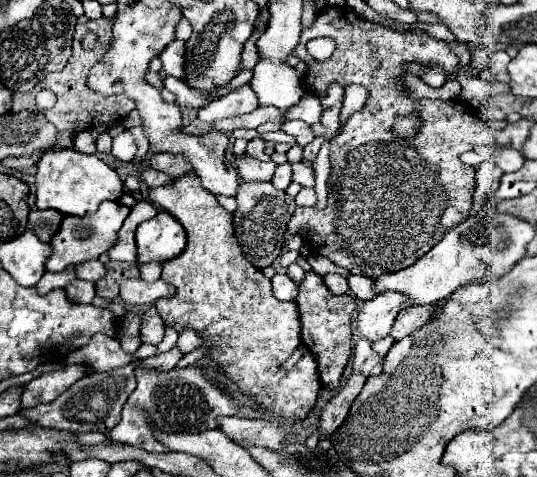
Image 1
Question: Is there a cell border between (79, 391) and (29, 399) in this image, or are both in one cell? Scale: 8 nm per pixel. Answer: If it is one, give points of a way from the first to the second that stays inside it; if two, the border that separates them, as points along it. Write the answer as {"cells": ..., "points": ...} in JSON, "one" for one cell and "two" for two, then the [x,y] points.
{"cells":"two","points":[[20,411],[32,409],[34,406],[39,406],[43,403],[53,402],[60,394],[68,390],[74,382],[87,376],[88,373]]}

